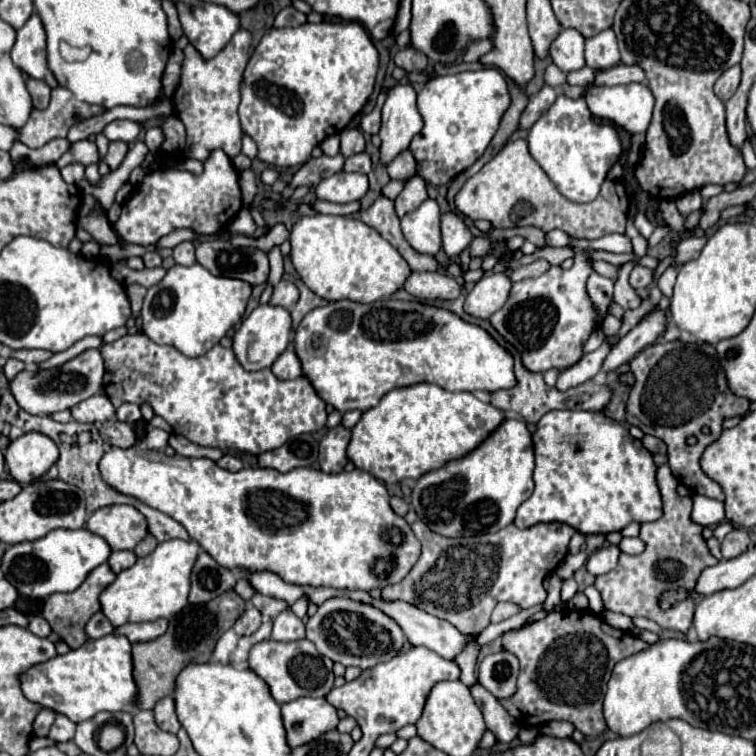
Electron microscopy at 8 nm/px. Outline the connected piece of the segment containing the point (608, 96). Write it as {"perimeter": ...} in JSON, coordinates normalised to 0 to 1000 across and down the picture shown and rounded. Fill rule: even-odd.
{"perimeter":[[[825,111],[825,114],[778,114],[775,116],[775,138],[786,153],[794,153],[796,159],[807,159],[812,167],[828,172],[831,177],[854,177],[854,169],[860,167],[862,159],[862,146],[865,146],[865,124],[854,111]]]}

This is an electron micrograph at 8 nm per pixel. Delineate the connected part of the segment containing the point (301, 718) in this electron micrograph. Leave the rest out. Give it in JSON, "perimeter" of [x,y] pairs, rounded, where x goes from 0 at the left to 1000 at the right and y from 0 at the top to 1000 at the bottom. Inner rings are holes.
{"perimeter":[[[399,923],[378,929],[373,931],[373,952],[384,992],[418,979],[426,968],[442,966],[450,955],[444,937],[437,934],[431,923]]]}

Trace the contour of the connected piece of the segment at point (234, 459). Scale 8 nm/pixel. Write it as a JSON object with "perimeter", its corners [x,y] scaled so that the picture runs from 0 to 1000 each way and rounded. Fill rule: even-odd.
{"perimeter":[[[296,601],[286,614],[288,614],[291,619],[307,622],[307,624],[312,624],[312,622],[317,622],[317,619],[320,619],[320,608],[317,608],[315,603],[307,603],[307,601]]]}

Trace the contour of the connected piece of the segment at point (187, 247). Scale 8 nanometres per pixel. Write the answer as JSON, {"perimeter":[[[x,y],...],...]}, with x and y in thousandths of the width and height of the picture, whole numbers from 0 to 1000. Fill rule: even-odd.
{"perimeter":[[[238,320],[238,323],[230,328],[230,344],[233,344],[233,349],[241,349],[241,352],[257,349],[257,347],[259,347],[257,323],[254,323],[254,320]]]}

